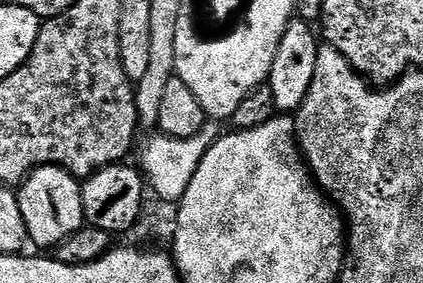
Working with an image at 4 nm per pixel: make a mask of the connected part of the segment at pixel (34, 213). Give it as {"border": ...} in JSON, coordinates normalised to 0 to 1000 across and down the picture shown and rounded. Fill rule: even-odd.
{"border":[[[85,590],[47,650],[40,707],[76,869],[130,880],[151,845],[203,799],[191,647],[144,590]]]}

